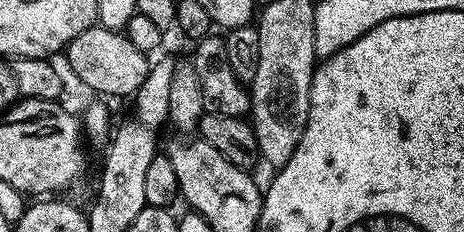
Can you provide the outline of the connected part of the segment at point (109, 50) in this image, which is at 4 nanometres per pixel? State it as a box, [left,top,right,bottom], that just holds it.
[65,27,150,97]

